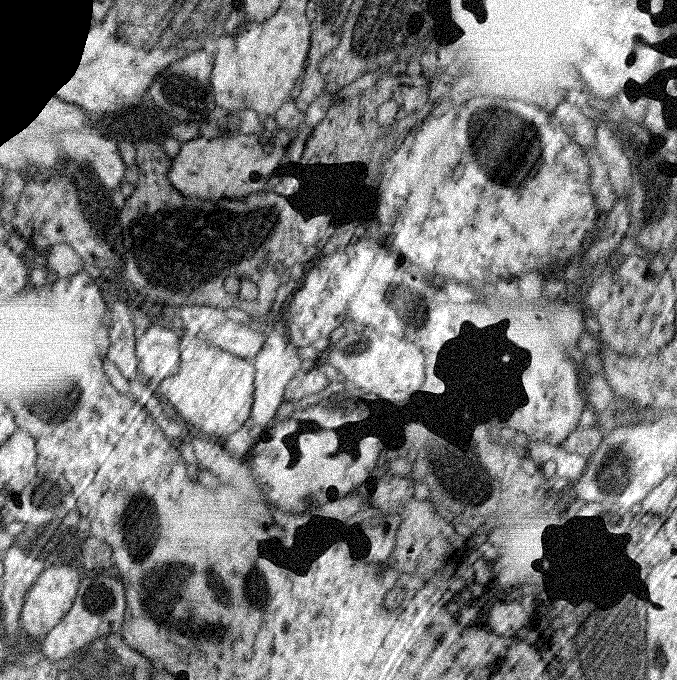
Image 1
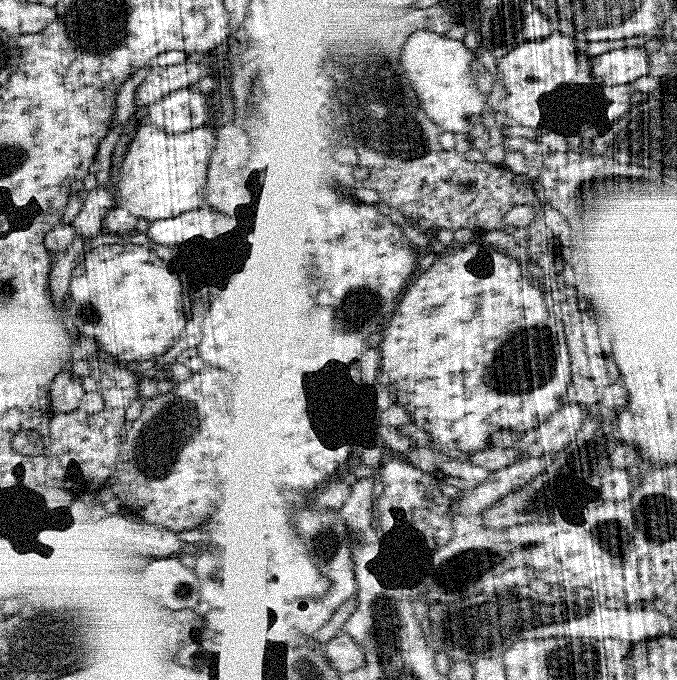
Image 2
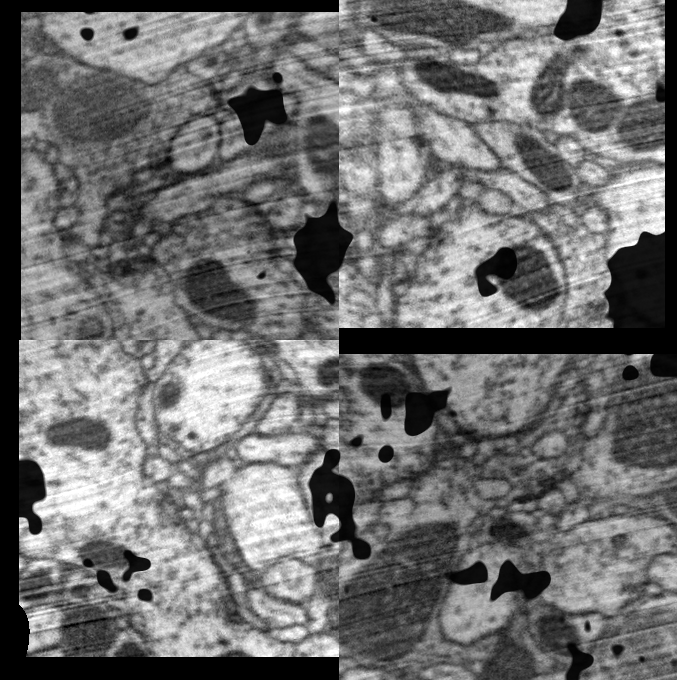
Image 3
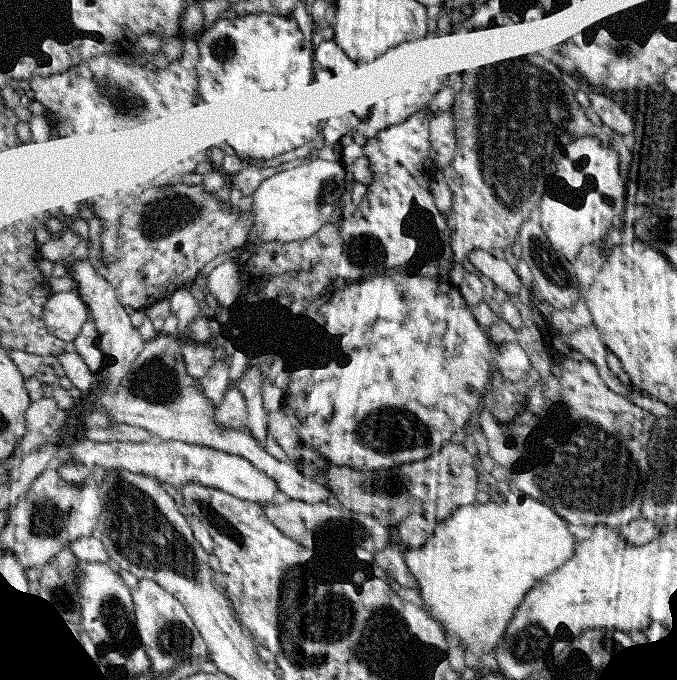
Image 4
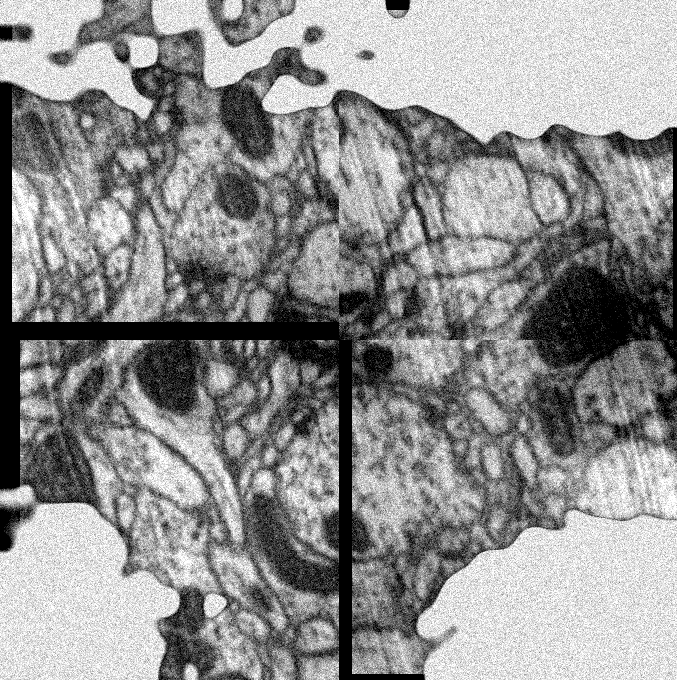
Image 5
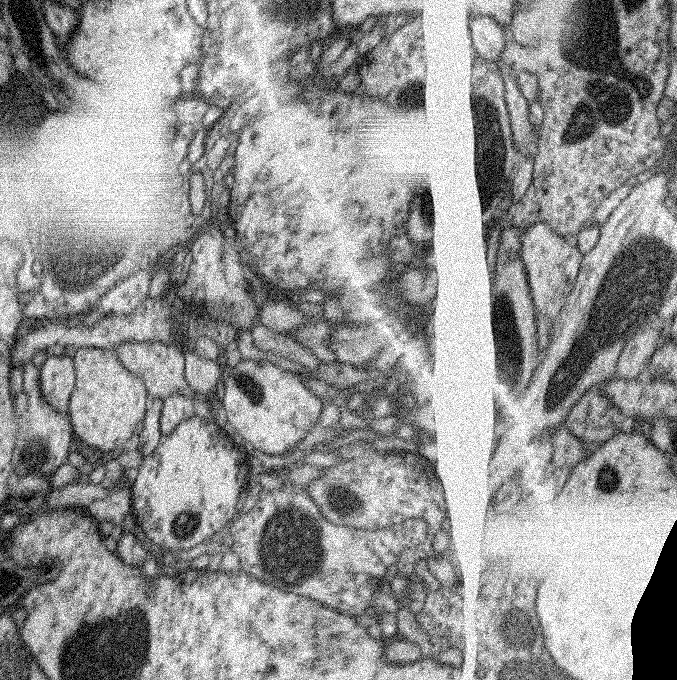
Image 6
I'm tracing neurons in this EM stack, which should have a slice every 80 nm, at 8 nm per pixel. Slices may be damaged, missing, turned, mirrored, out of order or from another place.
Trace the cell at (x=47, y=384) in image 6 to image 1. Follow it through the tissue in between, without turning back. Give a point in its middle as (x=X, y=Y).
(x=157, y=348)

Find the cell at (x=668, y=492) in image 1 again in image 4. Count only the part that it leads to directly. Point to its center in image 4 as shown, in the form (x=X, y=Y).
(x=80, y=375)

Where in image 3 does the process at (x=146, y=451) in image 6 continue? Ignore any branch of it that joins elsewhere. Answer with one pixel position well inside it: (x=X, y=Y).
(x=291, y=449)

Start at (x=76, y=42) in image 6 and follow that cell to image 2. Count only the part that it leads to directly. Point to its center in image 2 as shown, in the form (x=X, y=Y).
(x=547, y=84)

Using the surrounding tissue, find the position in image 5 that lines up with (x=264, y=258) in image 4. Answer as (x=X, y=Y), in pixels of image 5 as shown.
(x=295, y=309)

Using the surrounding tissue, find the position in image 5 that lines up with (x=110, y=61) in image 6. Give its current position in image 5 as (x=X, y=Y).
(x=654, y=475)

